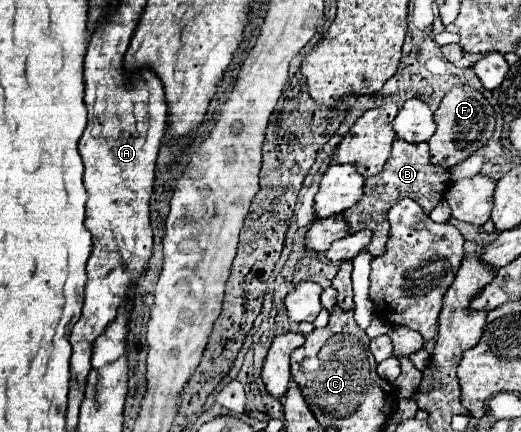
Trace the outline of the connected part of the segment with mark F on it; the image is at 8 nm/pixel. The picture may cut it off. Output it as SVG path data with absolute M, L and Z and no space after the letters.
M456 86L442 98L438 110L434 112L434 120L436 120L436 132L428 140L430 162L442 168L452 168L470 154L474 154L492 136L496 124L494 110L488 104L488 100L478 90L466 86Z

